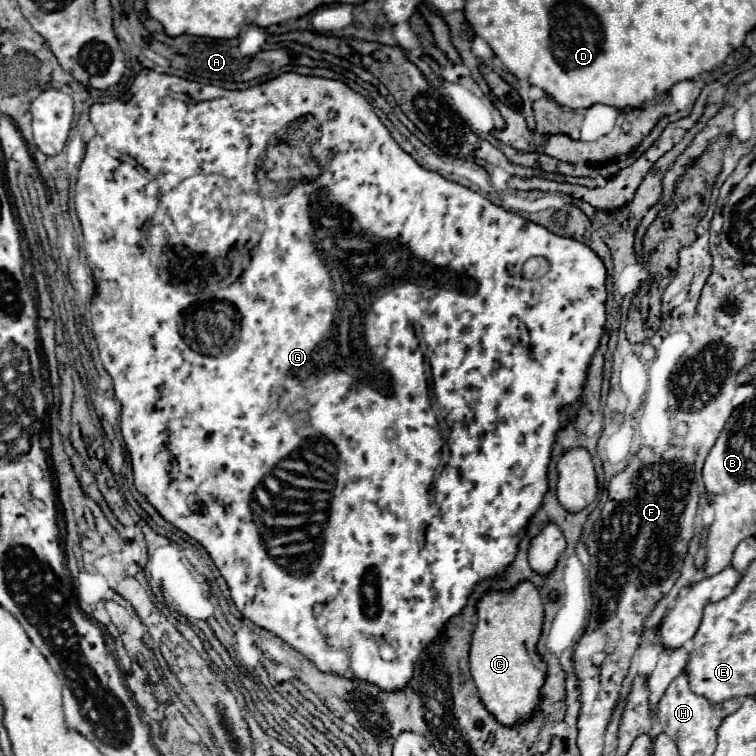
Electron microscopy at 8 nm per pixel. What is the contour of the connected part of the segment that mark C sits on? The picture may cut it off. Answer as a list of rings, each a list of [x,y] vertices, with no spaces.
[[[520,581],[508,593],[488,591],[476,603],[478,623],[470,643],[470,673],[486,709],[504,725],[528,719],[540,703],[540,687],[546,677],[546,665],[536,653],[540,639],[544,607],[540,593],[530,581]]]

